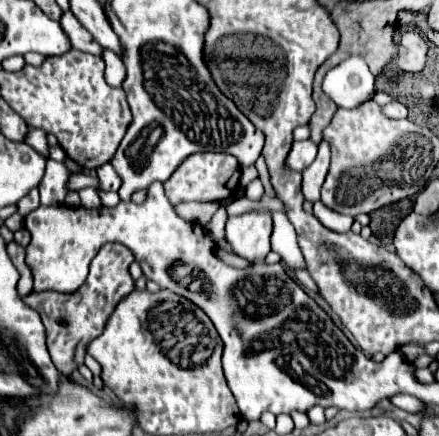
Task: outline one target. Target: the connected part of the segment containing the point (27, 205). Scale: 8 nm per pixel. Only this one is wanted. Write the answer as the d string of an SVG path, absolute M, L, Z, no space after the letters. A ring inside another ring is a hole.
M32 189L26 197L22 197L20 201L18 201L18 213L22 215L22 217L26 217L28 213L32 213L34 209L38 209L40 207L40 197L38 197L38 189Z

